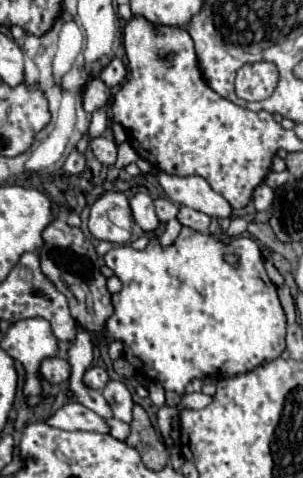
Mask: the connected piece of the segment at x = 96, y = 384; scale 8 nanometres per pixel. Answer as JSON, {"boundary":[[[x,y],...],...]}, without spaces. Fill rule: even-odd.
{"boundary":[[[90,367],[84,373],[84,385],[92,387],[92,389],[104,389],[104,385],[108,383],[108,373],[102,367]]]}

